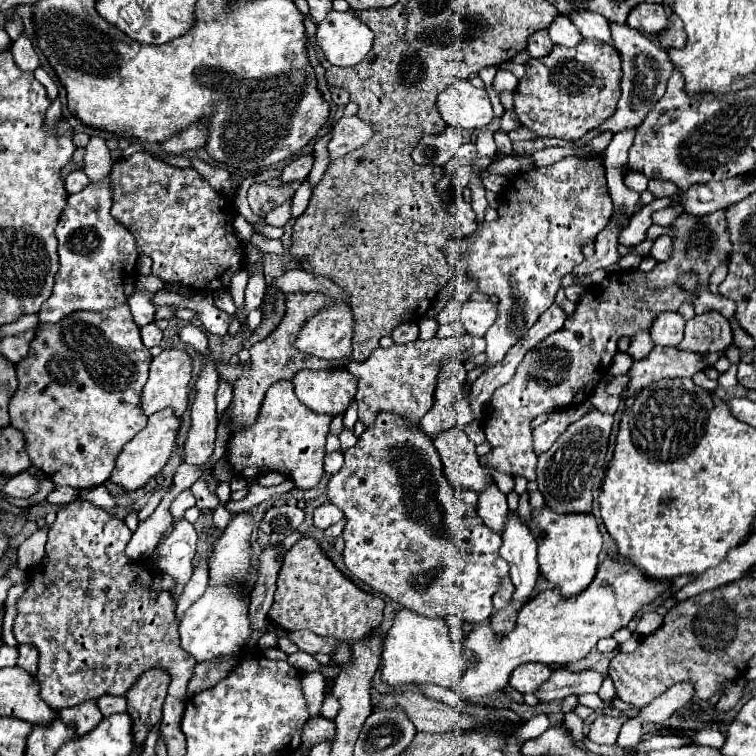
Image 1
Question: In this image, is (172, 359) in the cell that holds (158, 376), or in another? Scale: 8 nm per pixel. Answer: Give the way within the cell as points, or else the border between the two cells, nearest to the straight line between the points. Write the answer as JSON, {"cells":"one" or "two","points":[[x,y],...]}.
{"cells":"one","points":[[166,369]]}

